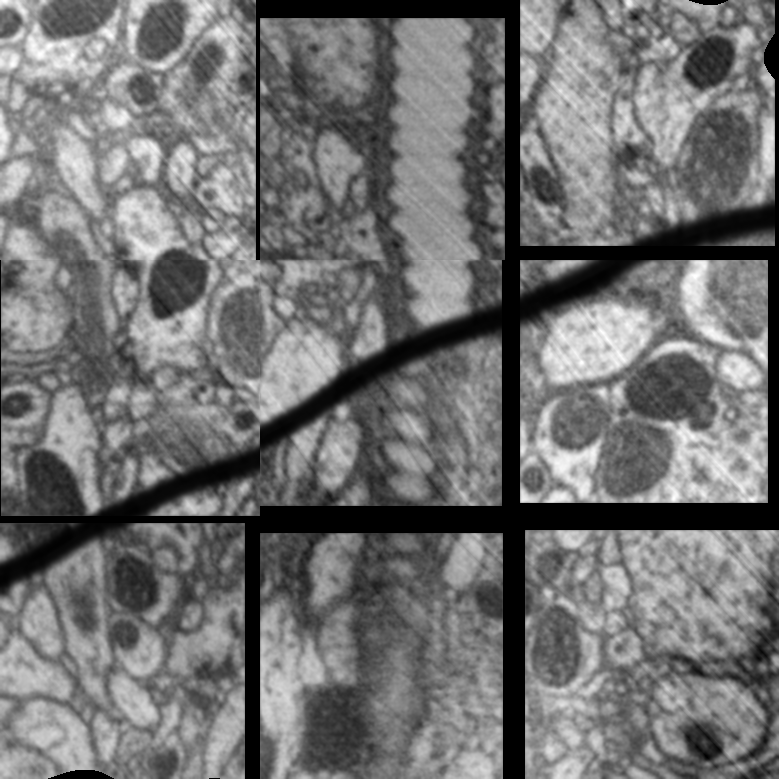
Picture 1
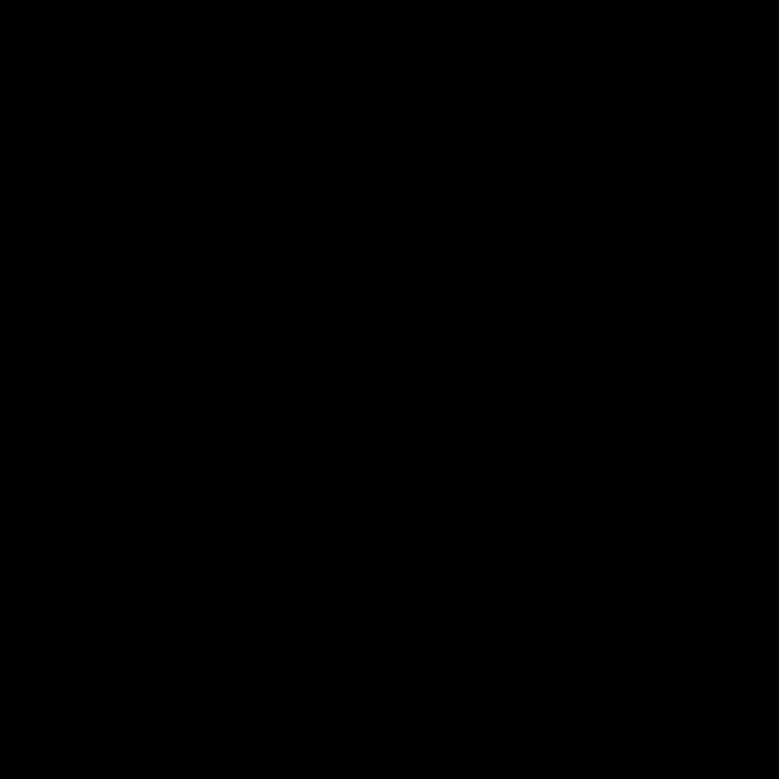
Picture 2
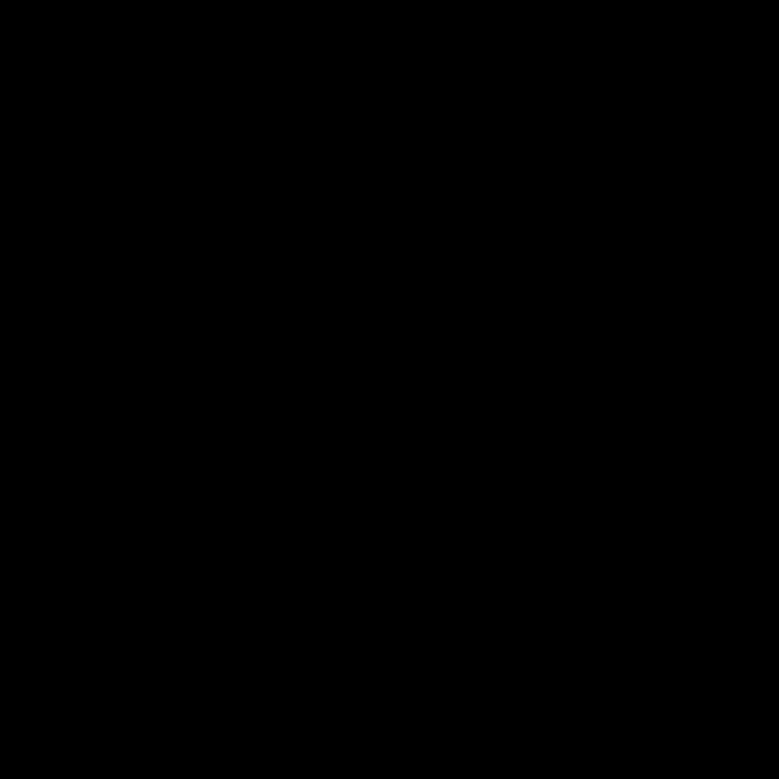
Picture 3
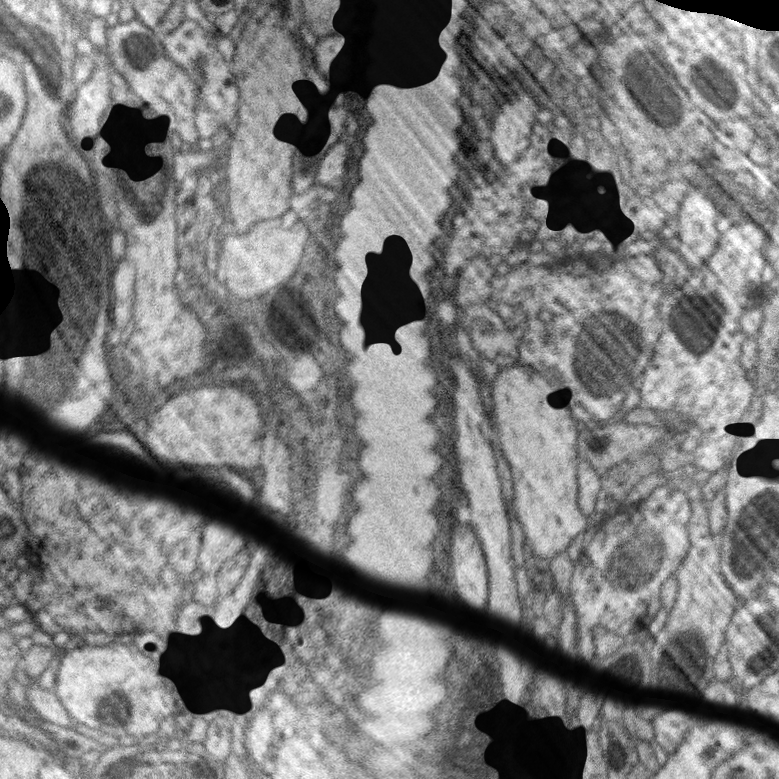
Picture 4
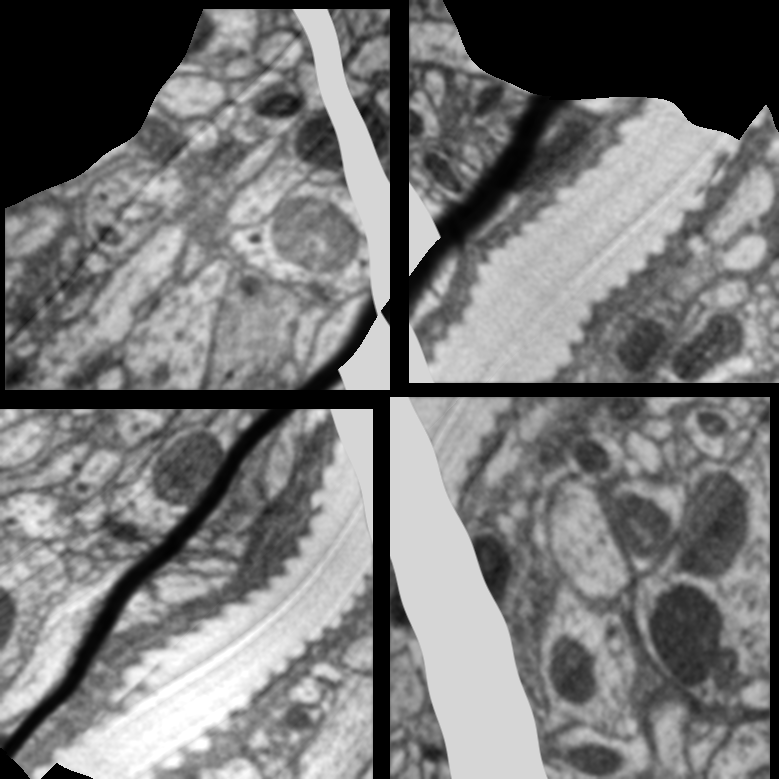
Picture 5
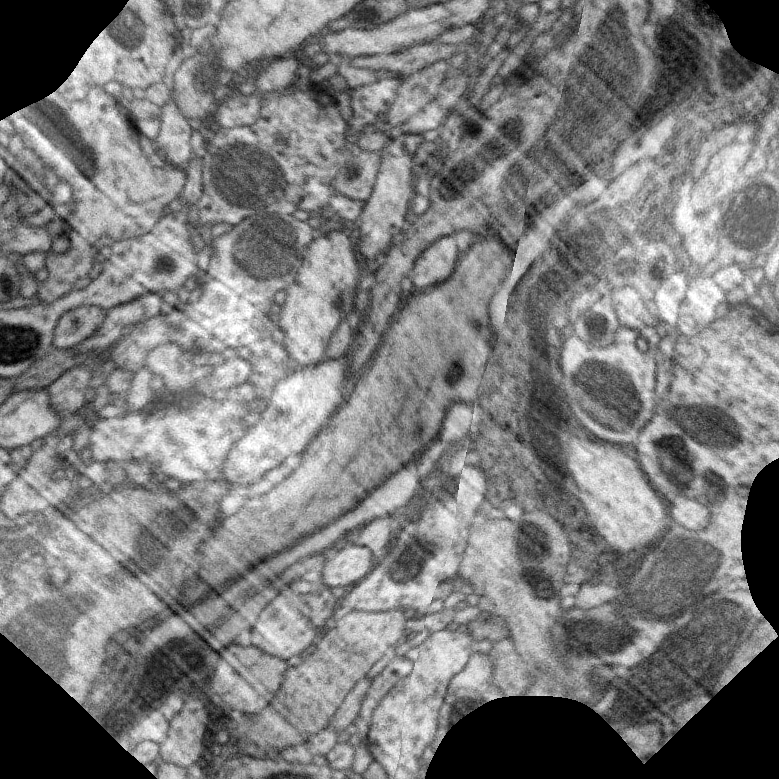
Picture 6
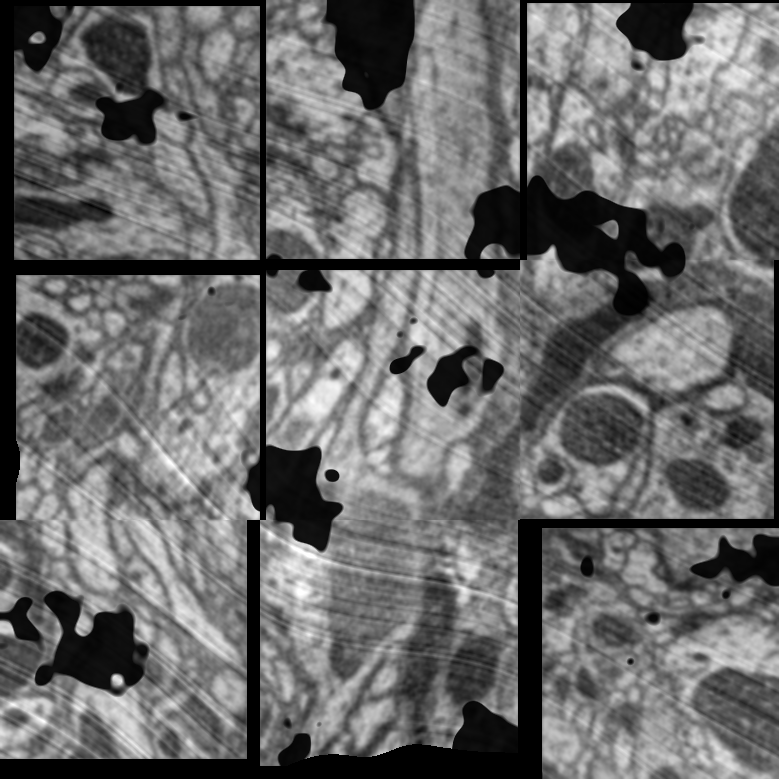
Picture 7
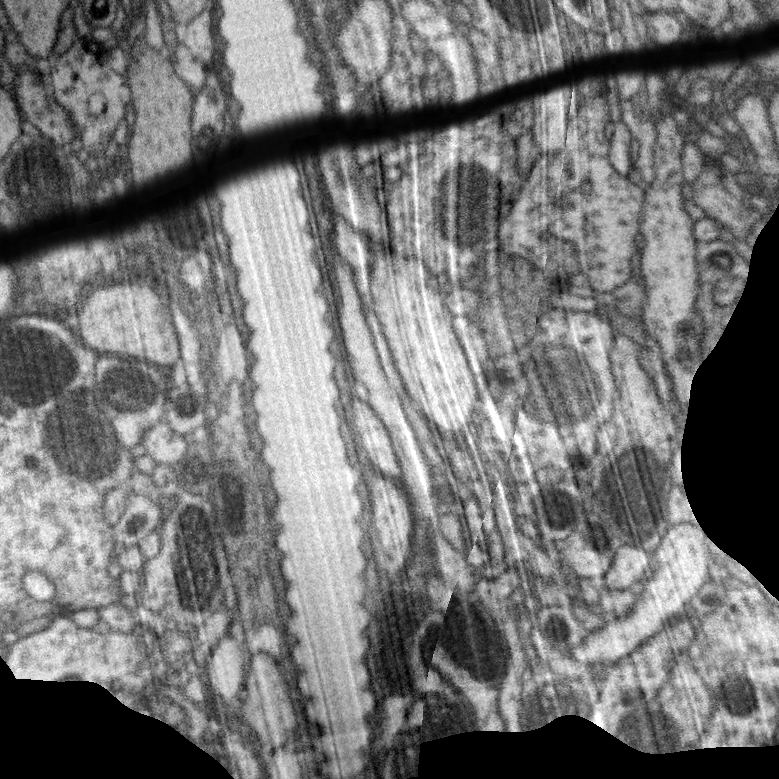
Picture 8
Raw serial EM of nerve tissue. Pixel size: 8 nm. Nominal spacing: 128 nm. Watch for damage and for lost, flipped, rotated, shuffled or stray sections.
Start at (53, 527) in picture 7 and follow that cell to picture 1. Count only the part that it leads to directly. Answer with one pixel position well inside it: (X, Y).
(39, 622)

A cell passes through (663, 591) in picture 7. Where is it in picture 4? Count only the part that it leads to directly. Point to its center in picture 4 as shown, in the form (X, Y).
(222, 539)

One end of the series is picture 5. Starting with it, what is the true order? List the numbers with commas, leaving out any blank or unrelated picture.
5, 8, 4, 1, 6, 7

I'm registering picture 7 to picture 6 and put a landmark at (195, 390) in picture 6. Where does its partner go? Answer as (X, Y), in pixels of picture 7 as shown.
(299, 131)

